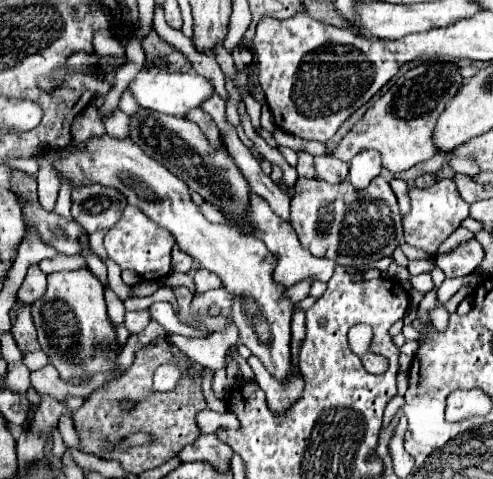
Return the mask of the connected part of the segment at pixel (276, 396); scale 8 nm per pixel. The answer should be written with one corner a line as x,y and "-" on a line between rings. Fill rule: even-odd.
251,355
248,358
248,364
252,366
252,370
256,374
258,386
266,394
266,402
268,402
270,412
274,412
274,414
288,412
290,404
294,404
302,396
302,392
304,392
304,380
302,378
296,376
288,384
280,384
266,372
266,368
262,366
262,362
258,362
256,356

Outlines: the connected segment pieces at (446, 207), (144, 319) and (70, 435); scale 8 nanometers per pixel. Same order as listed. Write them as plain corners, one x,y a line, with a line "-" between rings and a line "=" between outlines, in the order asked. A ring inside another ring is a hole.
452,178
438,180
428,188
410,188
410,200
412,200
412,208
402,218
404,240
406,244
430,254
434,254
440,248
440,244
460,226
464,218
468,218
470,212
470,206
460,198
=
142,310
142,312
138,312
138,316
126,316
124,322
130,332
142,332
150,324
150,312
=
66,415
60,416
58,420
58,432
62,434
62,440
66,446
70,448
80,448
80,442
78,442
78,430
74,426
72,419

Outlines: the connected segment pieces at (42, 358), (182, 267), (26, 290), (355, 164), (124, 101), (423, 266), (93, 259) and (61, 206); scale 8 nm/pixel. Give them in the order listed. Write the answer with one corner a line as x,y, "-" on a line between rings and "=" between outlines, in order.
42,350
36,352
36,354
26,354
24,364
26,366
36,366
36,370
40,370
40,368
44,368
48,364
48,356
=
178,246
172,250
172,272
182,272
188,274
192,268
192,258
188,258
186,252
182,252
=
38,266
28,268
28,274
26,274
26,278
24,278
24,282
22,282
20,290
18,290
18,292
20,292
18,298
24,300
26,304
32,304
34,300
38,300
38,298
44,294
44,288
46,288
46,284
48,284
46,278
48,278
48,276
46,276
44,272
40,272
=
364,150
358,152
352,160
350,160
350,174
348,180
352,182
354,188
364,190
372,178
380,176
382,172
382,164
380,164
380,154
372,152
372,150
=
128,88
124,90
124,94
120,98
120,110
126,114
134,114
138,110
138,104
136,104
136,100
132,100
132,92
128,92
=
428,258
428,260
412,260
408,264
408,270
410,274
422,274
422,272
432,272
434,270
434,258
=
82,252
82,256
84,256
90,272
98,277
103,286
106,286
108,284
106,264
94,252
=
64,180
60,186
56,206
54,206
54,212
60,214
62,218
68,218
68,220
72,220
72,214
70,214
70,208
72,208
71,191
70,182

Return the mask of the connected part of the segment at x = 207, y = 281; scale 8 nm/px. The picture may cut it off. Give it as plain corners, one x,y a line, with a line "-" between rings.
200,268
194,272
194,286
196,286
196,292
206,292
206,290
212,290
212,288
220,288
220,278
214,276
212,272

